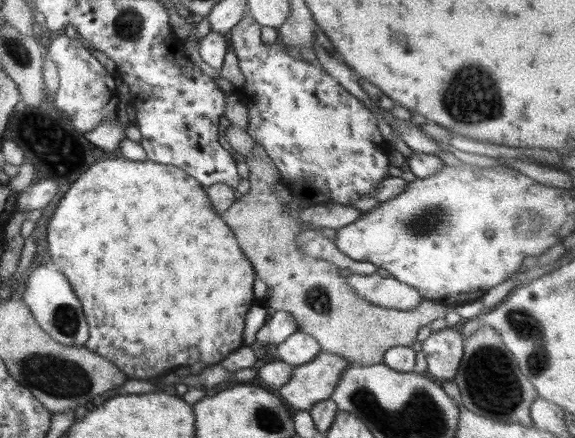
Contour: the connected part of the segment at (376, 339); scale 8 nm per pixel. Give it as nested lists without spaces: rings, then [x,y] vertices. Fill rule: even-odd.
[[[260,144],[254,145],[251,154],[244,158],[249,168],[250,191],[235,200],[228,210],[220,217],[236,234],[238,244],[246,258],[252,262],[256,268],[256,278],[262,280],[267,285],[264,303],[266,307],[273,308],[275,311],[284,310],[292,314],[295,318],[299,332],[304,332],[312,336],[321,346],[322,351],[326,351],[346,359],[350,365],[374,365],[383,362],[385,352],[392,347],[410,347],[415,342],[418,331],[422,327],[429,327],[437,318],[445,318],[446,305],[422,300],[422,304],[414,310],[394,310],[392,308],[380,308],[364,298],[356,296],[352,288],[346,286],[346,278],[340,276],[339,269],[328,261],[317,259],[303,253],[295,243],[295,238],[299,232],[309,228],[300,218],[300,211],[308,204],[299,201],[296,197],[290,201],[283,201],[274,194],[274,185],[282,183],[279,170],[269,159],[264,147]],[[290,204],[296,206],[299,216],[290,214],[288,207]]]

